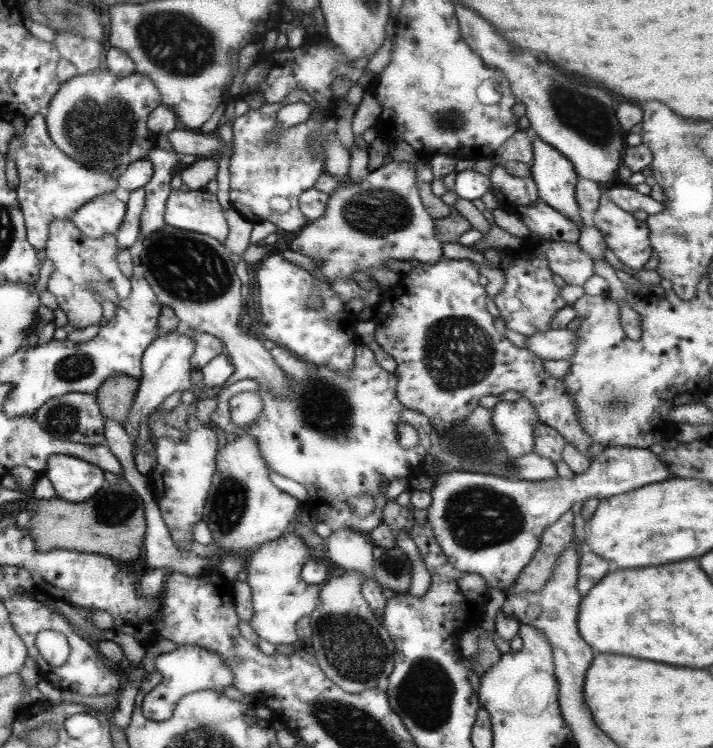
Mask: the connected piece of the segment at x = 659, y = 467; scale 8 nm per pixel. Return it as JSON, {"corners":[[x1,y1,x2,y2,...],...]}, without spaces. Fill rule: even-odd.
{"corners":[[613,446,591,458,589,468,571,479,549,478,539,481,525,481,517,478,509,479,491,474,477,474,463,470,451,470,439,473,434,477,430,490,431,502,426,508,426,520,431,524,431,530,436,543,442,549,447,563,455,570,464,573,478,574,491,590,509,590,521,572,521,568,529,563,537,550,537,540,541,538,542,530,551,526,577,500,588,498,603,499,623,494,646,484,653,484,669,479,669,467,665,467,657,455,649,449,627,448]]}

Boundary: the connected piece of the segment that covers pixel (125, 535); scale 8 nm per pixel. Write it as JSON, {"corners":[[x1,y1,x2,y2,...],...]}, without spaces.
{"corners":[[123,480,119,483,109,484,103,482,101,488,91,494,83,502,67,502,57,496,51,500,35,500,35,504,25,504,25,511,29,511,29,524,27,531,33,537,35,550,50,551,63,549,66,551,77,551,105,555,110,559,121,562,132,561,139,552,143,550,143,538,145,536,146,520,143,510,143,500,133,492,133,489]]}

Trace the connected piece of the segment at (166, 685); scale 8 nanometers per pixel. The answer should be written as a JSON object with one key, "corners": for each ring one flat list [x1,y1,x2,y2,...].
{"corners":[[177,645,171,652,160,654,153,660,153,668,161,673,161,682,156,684,145,696,141,703,142,715,153,722,169,718,173,706,185,694,199,690,213,690,222,693,227,686,233,684,233,673,225,665,223,659,207,649,197,645]]}

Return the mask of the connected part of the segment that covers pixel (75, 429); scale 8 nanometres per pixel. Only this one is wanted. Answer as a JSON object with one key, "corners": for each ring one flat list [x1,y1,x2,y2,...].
{"corners":[[67,393,47,399,33,414,39,427,61,441,86,445,104,444,104,422,94,394]]}

